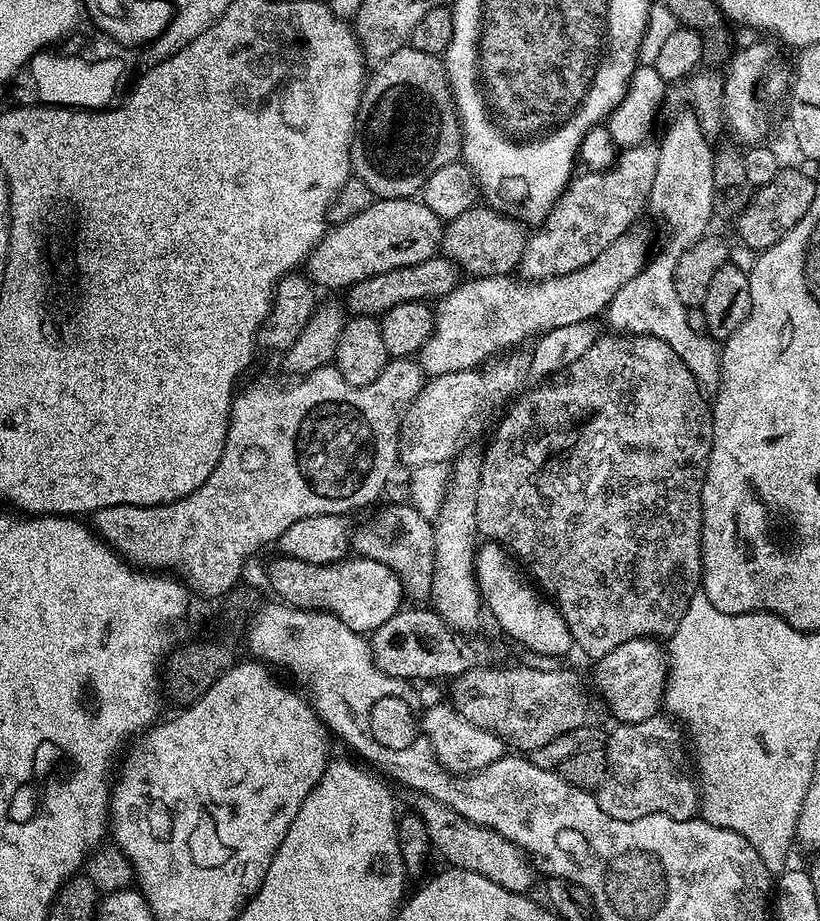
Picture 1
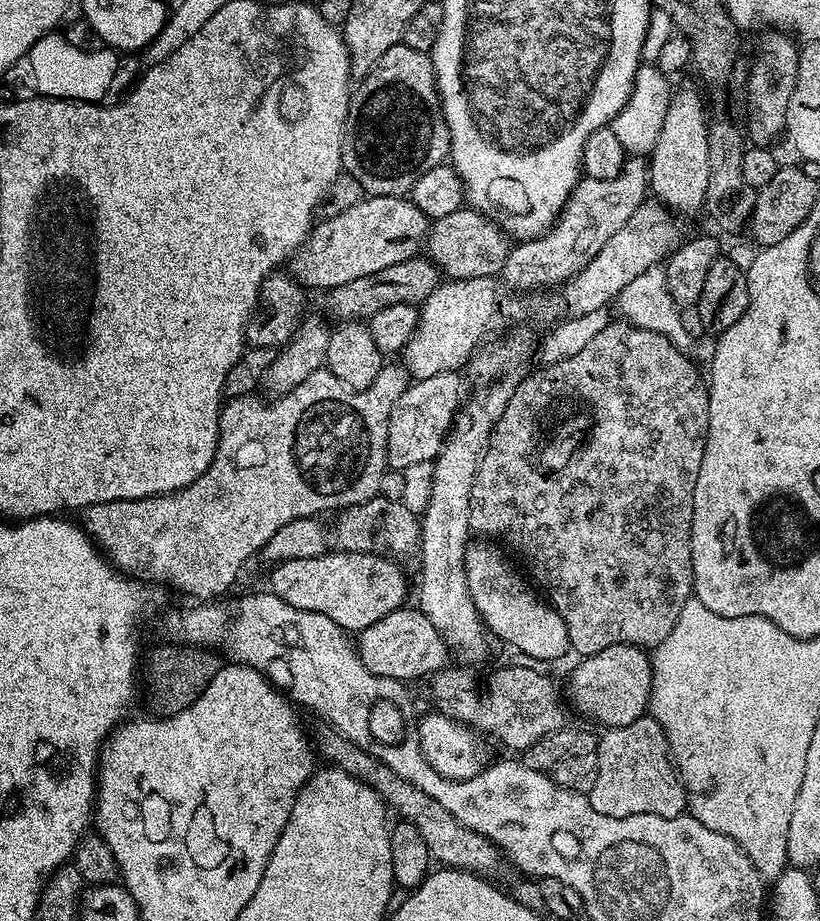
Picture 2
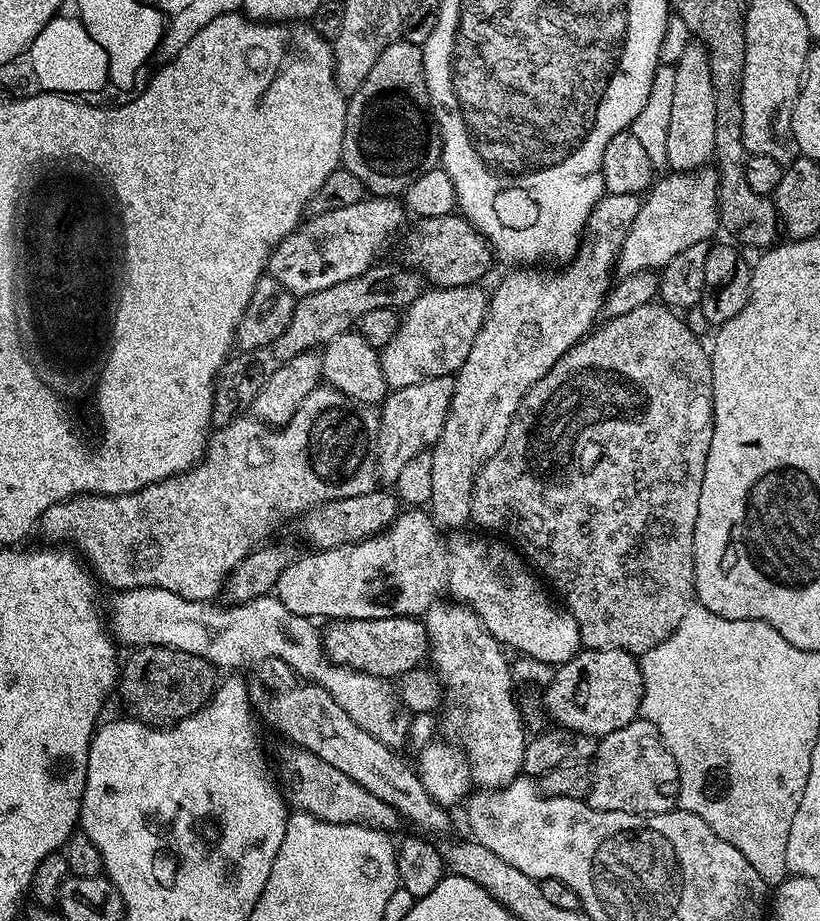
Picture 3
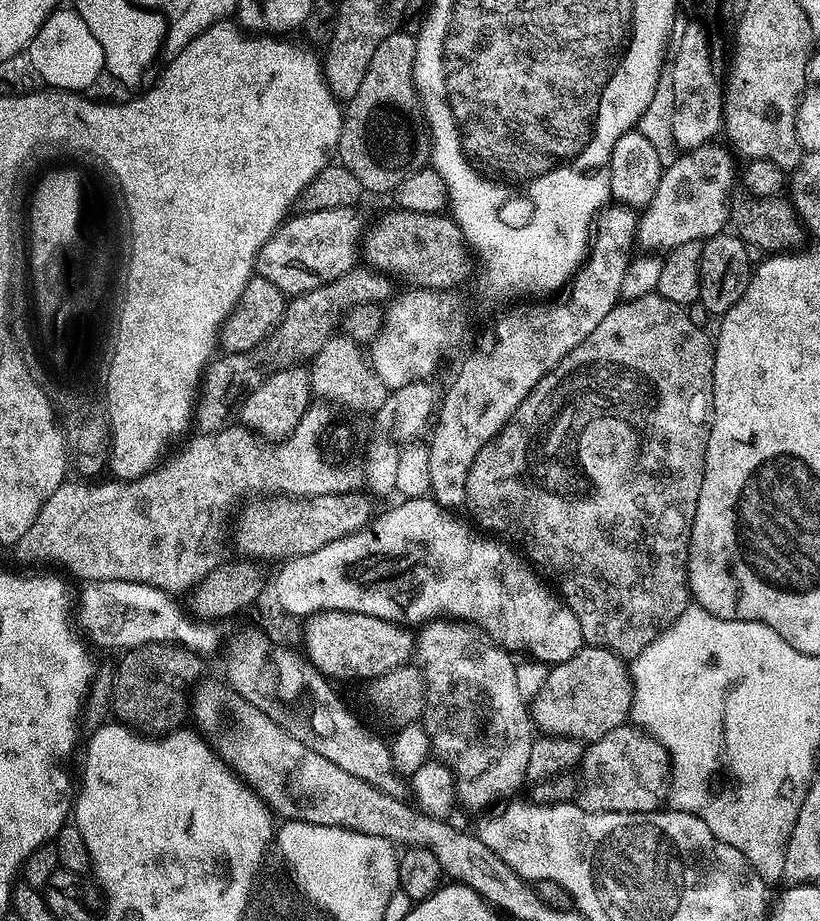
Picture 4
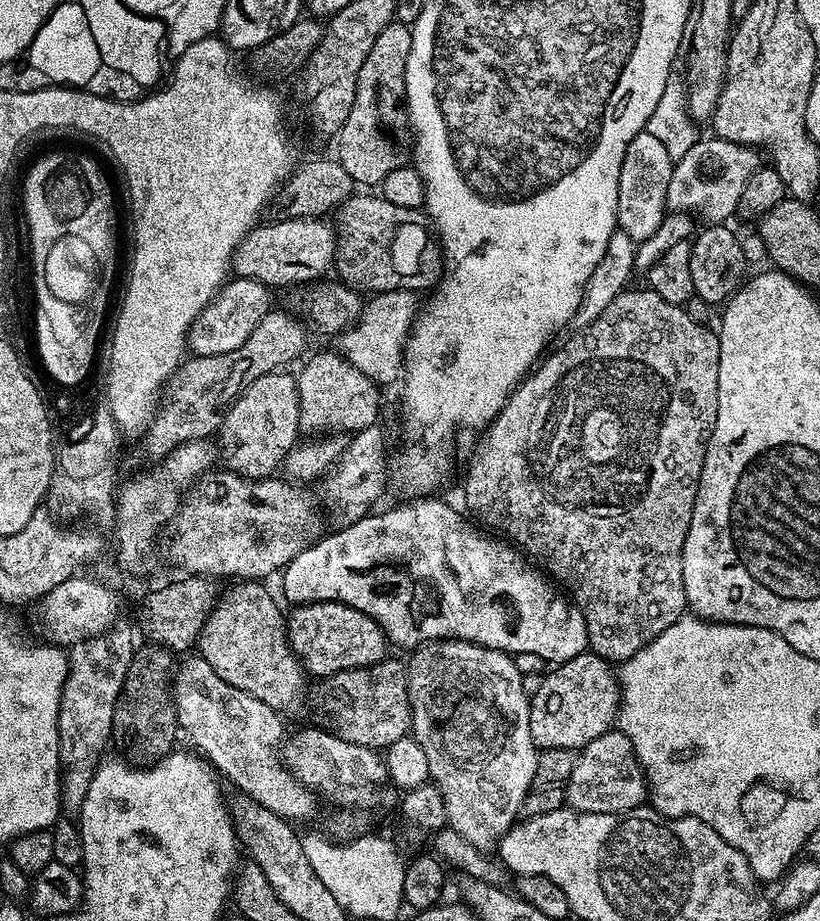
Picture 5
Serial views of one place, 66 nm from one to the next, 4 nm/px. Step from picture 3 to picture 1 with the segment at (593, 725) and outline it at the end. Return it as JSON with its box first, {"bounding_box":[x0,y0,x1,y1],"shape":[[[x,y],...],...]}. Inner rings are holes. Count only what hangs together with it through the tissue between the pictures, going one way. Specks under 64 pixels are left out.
{"bounding_box":[596,636,670,724],"shape":[[[643,636],[622,642],[610,654],[599,657],[596,674],[600,682],[600,692],[608,699],[615,718],[621,724],[646,722],[661,711],[666,691],[666,681],[670,676],[668,658],[663,647],[655,639]]]}

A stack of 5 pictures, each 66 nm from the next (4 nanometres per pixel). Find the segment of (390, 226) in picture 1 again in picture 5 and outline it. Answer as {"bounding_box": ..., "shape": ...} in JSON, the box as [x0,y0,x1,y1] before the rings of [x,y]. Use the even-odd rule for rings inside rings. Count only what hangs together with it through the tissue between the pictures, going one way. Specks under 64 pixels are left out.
{"bounding_box":[232,218,336,289],"shape":[[[283,218],[273,224],[257,223],[236,247],[232,272],[268,285],[269,289],[291,284],[308,286],[333,271],[336,259],[336,229],[324,218]]]}

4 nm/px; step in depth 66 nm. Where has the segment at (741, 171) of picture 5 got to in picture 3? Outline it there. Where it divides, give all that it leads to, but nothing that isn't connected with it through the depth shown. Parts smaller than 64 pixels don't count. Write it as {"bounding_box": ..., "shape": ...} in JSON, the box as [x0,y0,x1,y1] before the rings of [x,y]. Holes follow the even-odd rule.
{"bounding_box":[615,166,720,277],"shape":[[[705,166],[699,170],[676,170],[671,174],[673,176],[664,176],[661,180],[659,177],[640,200],[637,217],[615,262],[615,271],[620,271],[621,277],[648,269],[662,270],[674,254],[682,254],[686,246],[711,241],[711,236],[720,228],[719,171]]]}

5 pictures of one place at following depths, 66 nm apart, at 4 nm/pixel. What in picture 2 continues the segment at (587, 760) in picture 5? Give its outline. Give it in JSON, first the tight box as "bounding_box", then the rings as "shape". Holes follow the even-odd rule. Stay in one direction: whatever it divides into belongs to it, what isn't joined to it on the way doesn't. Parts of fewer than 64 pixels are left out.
{"bounding_box":[587,714,688,818],"shape":[[[645,714],[630,722],[630,726],[610,728],[603,734],[605,736],[599,737],[595,751],[598,758],[598,782],[594,782],[594,790],[587,793],[590,806],[594,806],[598,814],[606,814],[610,818],[630,818],[638,814],[654,814],[662,818],[685,815],[688,793],[684,790],[684,781],[674,763],[668,738],[657,720]]]}

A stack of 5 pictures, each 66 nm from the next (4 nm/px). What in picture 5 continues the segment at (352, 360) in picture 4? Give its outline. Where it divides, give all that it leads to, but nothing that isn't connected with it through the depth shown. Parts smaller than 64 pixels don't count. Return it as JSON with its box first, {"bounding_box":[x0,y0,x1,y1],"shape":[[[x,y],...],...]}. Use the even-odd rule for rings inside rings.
{"bounding_box":[296,351,381,434],"shape":[[[339,351],[316,352],[310,356],[303,361],[304,369],[296,376],[301,433],[355,434],[373,427],[380,416],[381,389],[378,385]]]}

